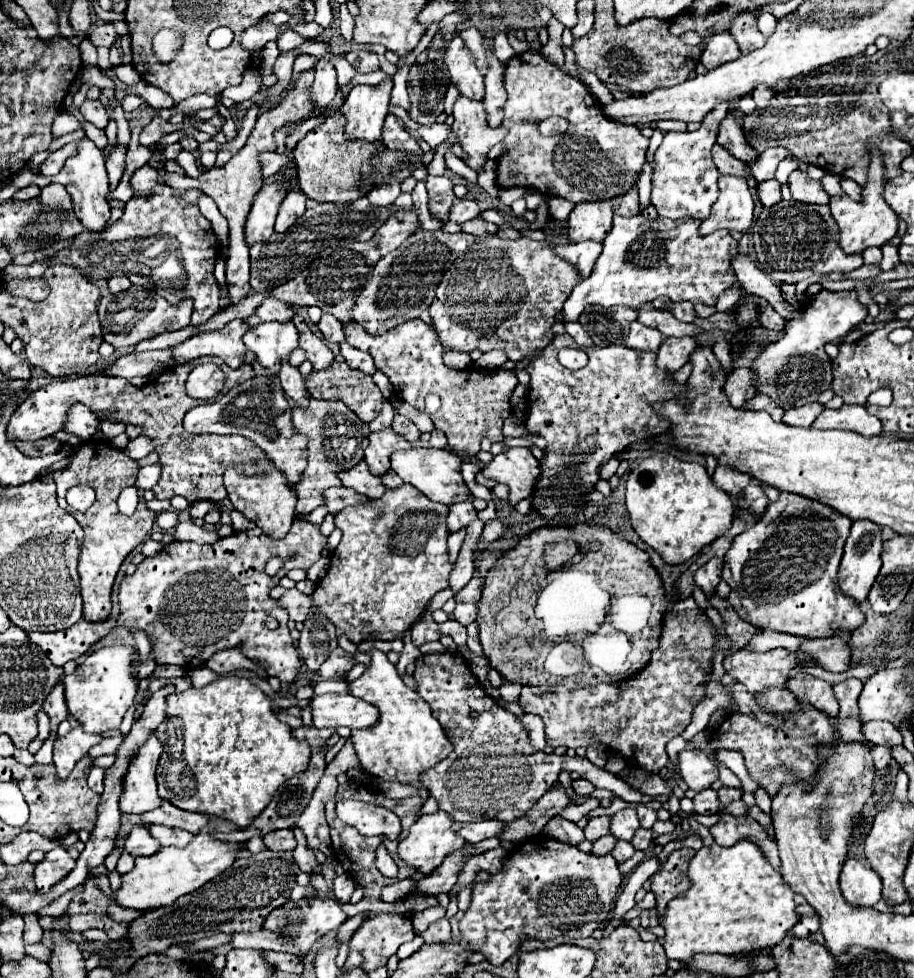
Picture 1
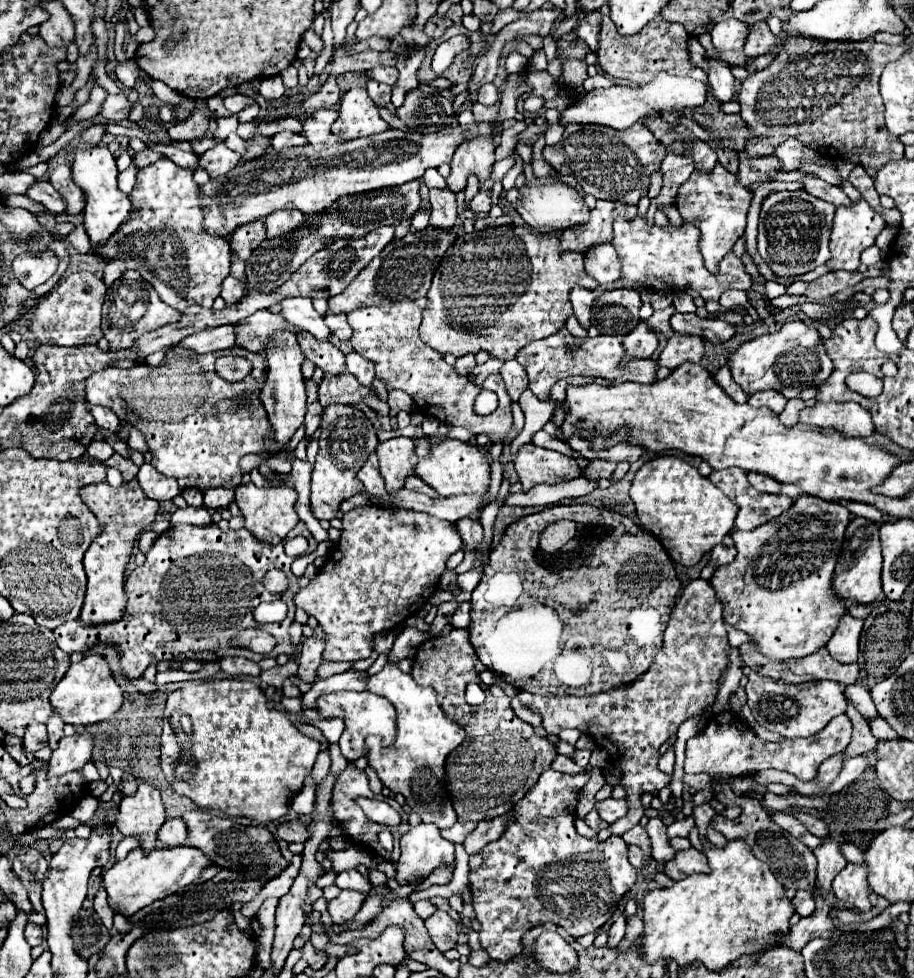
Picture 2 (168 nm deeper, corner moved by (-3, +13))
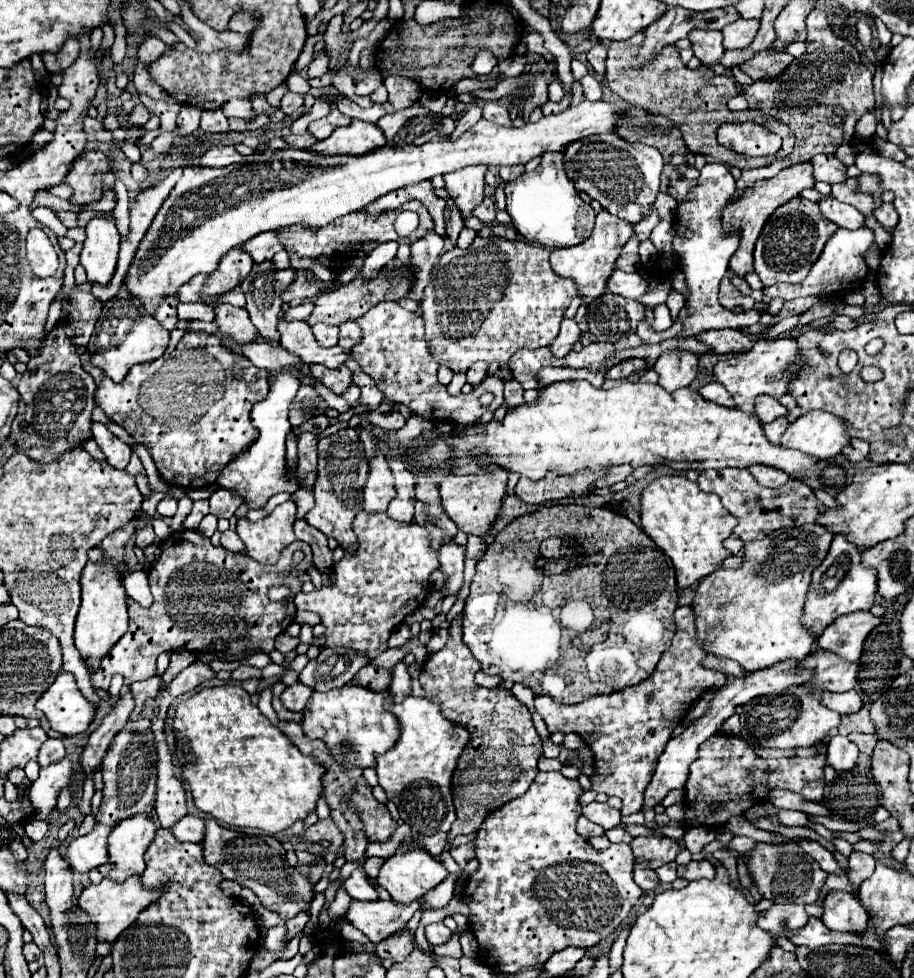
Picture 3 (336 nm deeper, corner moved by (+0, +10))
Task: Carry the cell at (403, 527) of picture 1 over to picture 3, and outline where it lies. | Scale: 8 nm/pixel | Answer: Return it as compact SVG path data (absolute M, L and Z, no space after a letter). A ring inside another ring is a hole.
M360 510L360 512L356 514L356 518L354 518L352 528L354 528L354 534L356 534L356 538L358 538L358 548L352 550L352 552L346 552L344 558L334 564L334 568L332 568L334 582L328 584L328 586L316 588L316 590L310 592L310 594L298 594L298 596L294 598L294 602L296 602L296 608L298 608L298 610L310 610L310 612L320 614L322 624L324 624L324 628L326 628L326 632L324 632L324 640L326 640L324 648L350 648L350 650L354 650L354 652L358 652L358 654L362 654L362 656L376 658L378 654L382 654L382 652L388 648L388 646L386 646L388 636L404 622L404 618L406 618L408 614L416 612L416 610L424 604L424 600L426 600L426 596L428 596L428 590L430 590L430 574L440 568L440 560L438 560L438 550L432 550L432 546L430 546L430 532L428 532L428 528L426 528L426 526L420 526L420 524L416 524L416 522L396 522L396 520L392 520L386 512L364 512L364 510Z

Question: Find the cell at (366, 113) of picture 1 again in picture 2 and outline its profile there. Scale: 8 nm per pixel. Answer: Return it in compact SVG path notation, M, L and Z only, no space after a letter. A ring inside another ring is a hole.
M355 87L343 95L339 105L339 117L331 125L331 131L345 141L369 137L387 129L389 125L379 117L377 107L363 87Z

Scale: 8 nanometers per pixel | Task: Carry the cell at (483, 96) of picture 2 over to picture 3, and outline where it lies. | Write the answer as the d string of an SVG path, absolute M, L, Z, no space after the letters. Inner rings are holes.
M484 100L482 102L482 116L490 122L496 122L496 124L502 124L502 126L512 126L512 120L508 116L508 108L500 102Z

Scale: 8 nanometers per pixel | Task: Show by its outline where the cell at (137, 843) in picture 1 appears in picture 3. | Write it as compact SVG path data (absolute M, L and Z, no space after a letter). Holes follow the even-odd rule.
M184 816L170 828L170 832L174 834L176 840L182 842L202 842L202 824L204 824L202 818Z

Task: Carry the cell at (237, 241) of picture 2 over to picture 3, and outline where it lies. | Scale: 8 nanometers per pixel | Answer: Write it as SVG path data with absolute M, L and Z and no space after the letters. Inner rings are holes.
M242 246L232 248L230 252L226 252L226 256L222 256L218 270L214 270L206 278L202 292L206 292L206 296L220 296L230 292L248 276L248 272L252 270L252 264L254 262L250 254Z

